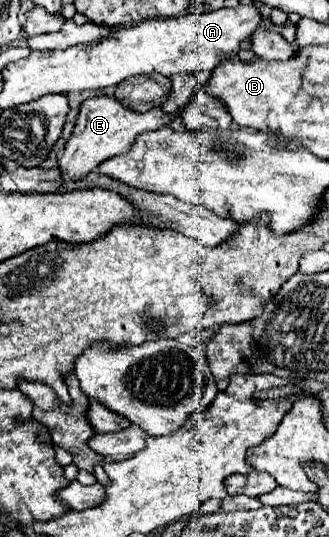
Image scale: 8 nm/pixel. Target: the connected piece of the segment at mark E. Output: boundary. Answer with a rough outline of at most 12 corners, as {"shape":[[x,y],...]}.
{"shape":[[113,96],[81,104],[59,156],[63,182],[125,154],[141,132],[171,122]]}

